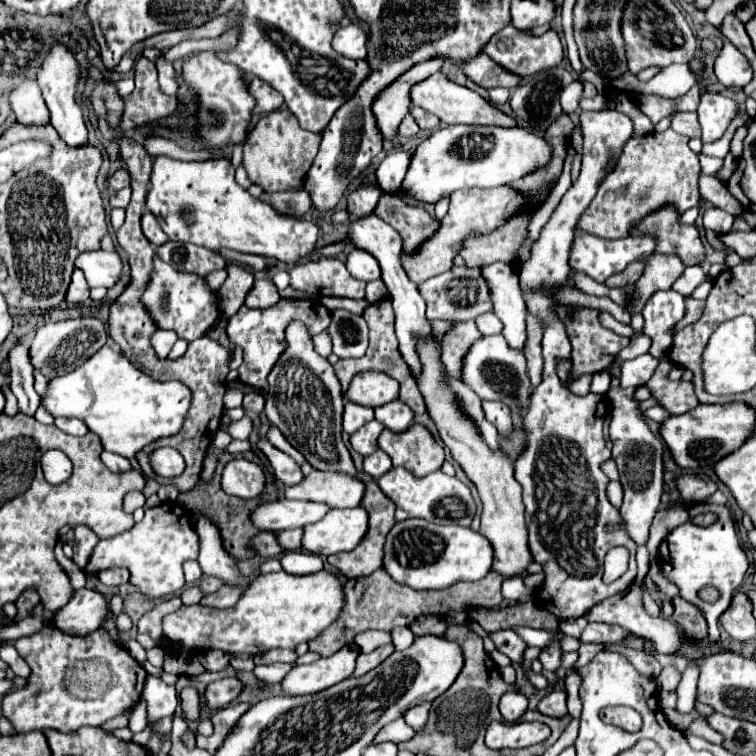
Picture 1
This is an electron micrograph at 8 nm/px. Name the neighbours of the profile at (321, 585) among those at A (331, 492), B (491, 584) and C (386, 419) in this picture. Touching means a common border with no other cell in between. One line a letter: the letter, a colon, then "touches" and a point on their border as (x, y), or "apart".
A: apart
B: touches (336, 618)
C: apart

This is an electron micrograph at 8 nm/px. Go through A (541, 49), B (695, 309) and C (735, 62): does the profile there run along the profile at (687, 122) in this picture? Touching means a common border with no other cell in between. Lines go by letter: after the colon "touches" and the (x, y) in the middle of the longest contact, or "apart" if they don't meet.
A: apart
B: apart
C: apart

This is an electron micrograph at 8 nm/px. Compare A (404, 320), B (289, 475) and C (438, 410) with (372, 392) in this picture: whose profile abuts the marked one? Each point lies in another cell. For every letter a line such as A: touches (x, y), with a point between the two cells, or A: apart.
A: apart
B: apart
C: apart

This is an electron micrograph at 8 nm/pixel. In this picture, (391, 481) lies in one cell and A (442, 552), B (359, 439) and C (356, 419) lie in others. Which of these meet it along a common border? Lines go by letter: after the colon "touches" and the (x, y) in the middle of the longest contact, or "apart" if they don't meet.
A: touches (433, 521)
B: apart
C: apart

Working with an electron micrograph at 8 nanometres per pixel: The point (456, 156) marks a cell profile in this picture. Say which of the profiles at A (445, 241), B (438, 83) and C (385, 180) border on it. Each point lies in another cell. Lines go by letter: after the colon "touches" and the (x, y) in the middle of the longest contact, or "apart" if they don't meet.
A: touches (477, 187)
B: touches (481, 124)
C: touches (406, 170)

